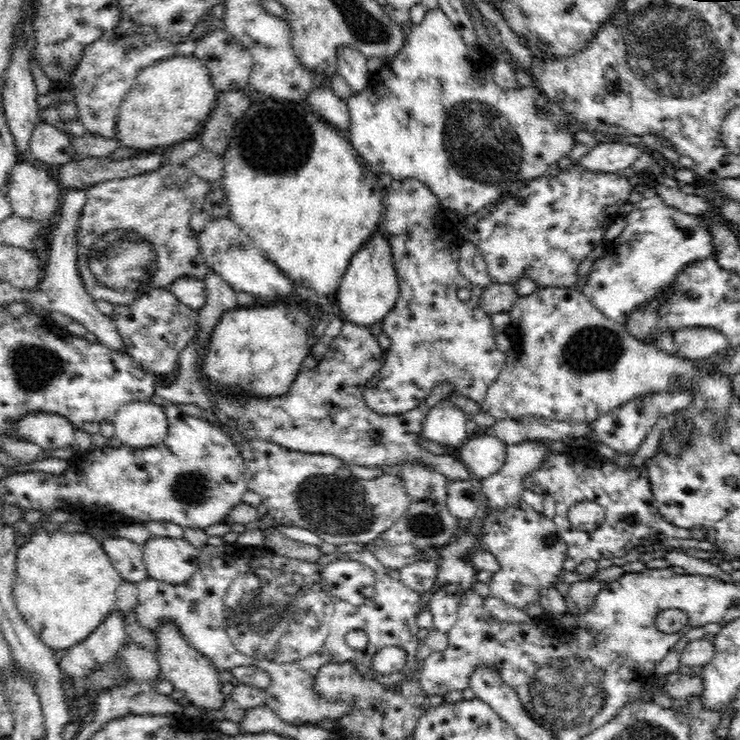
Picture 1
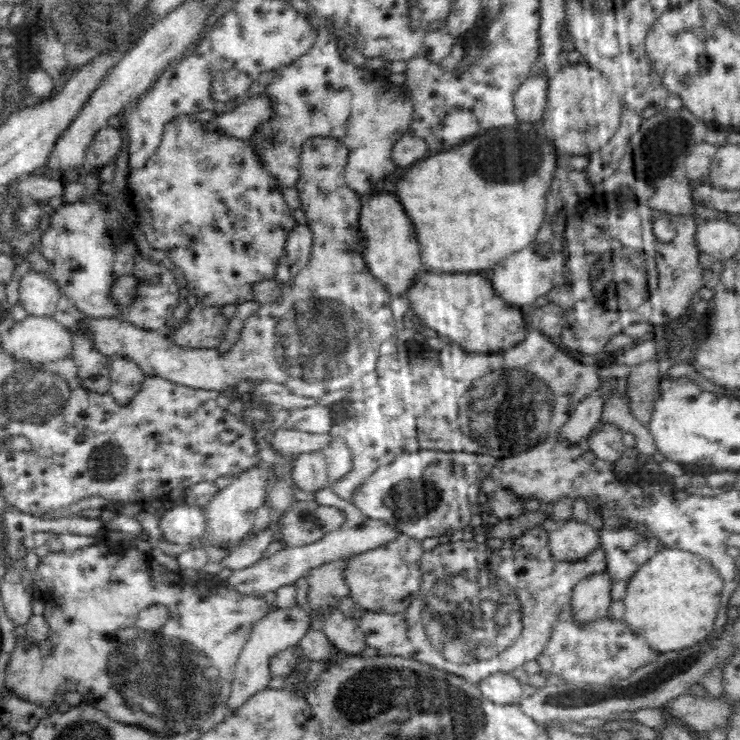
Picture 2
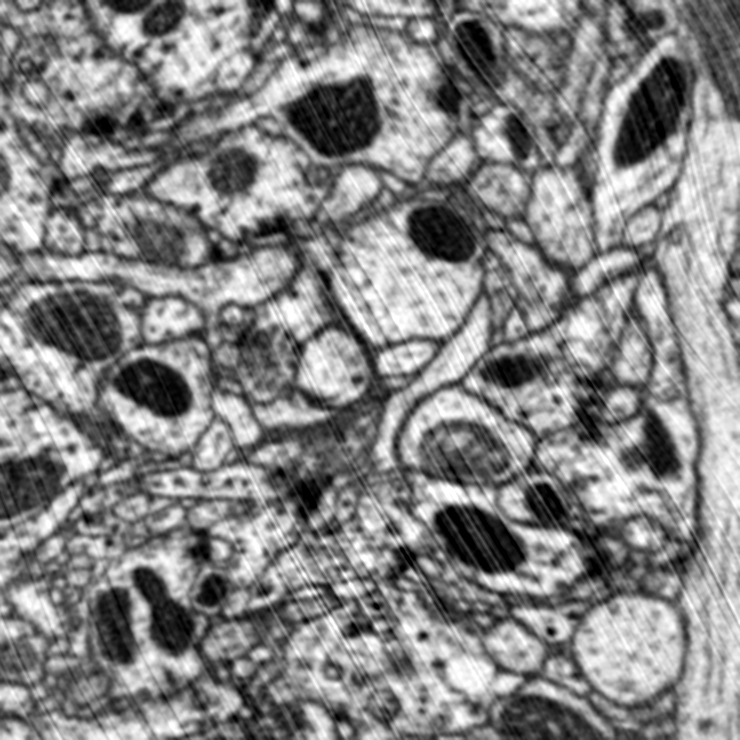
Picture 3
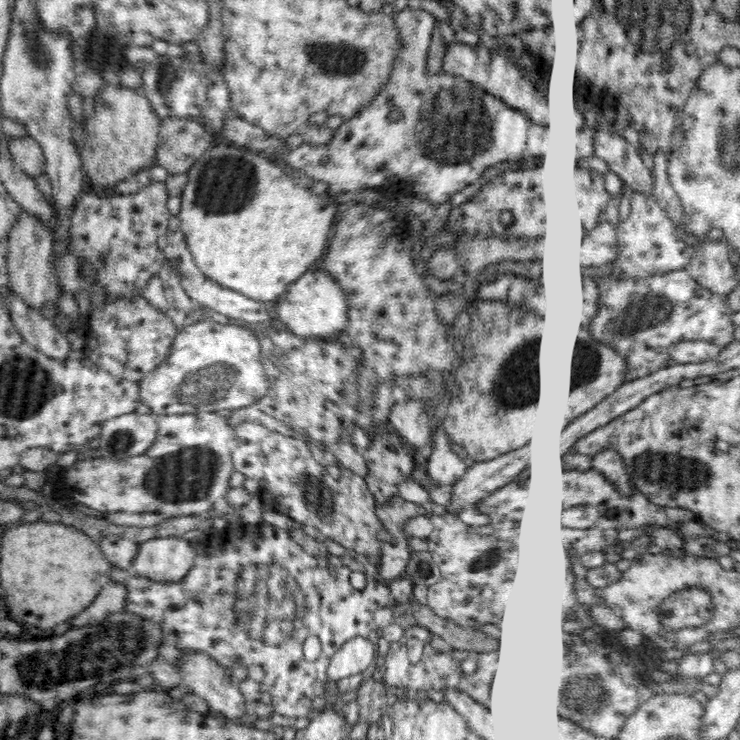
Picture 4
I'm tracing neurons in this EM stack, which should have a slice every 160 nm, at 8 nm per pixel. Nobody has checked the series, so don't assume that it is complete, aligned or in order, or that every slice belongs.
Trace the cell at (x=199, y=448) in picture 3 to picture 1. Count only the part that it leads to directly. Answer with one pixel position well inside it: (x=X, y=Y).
(x=484, y=456)

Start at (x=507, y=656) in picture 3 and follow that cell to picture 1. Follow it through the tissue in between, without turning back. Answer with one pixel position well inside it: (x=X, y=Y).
(x=170, y=560)

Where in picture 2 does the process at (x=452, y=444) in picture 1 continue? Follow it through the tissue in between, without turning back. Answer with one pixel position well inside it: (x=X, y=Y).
(x=339, y=462)

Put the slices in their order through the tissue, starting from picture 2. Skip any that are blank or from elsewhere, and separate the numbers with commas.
2, 1, 4, 3

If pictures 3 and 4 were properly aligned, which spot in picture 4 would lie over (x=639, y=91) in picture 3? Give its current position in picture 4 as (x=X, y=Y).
(x=52, y=29)

